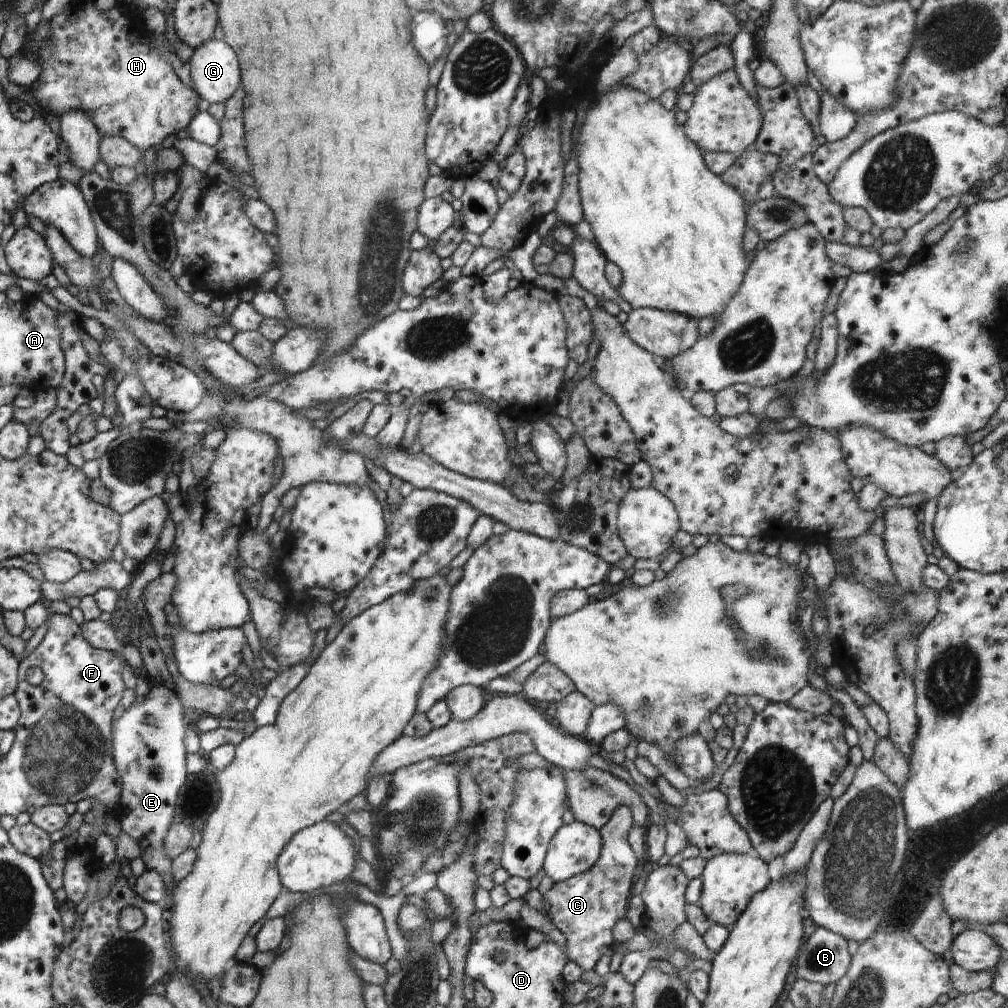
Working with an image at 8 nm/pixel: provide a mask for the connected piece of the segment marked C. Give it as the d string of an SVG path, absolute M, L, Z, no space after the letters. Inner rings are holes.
M620 804L599 831L602 847L598 861L587 872L555 883L542 896L542 902L546 902L545 916L566 938L567 960L574 962L583 972L593 970L602 955L612 951L612 928L618 920L625 919L638 867L638 859L628 843L632 826L635 824L630 808Z

